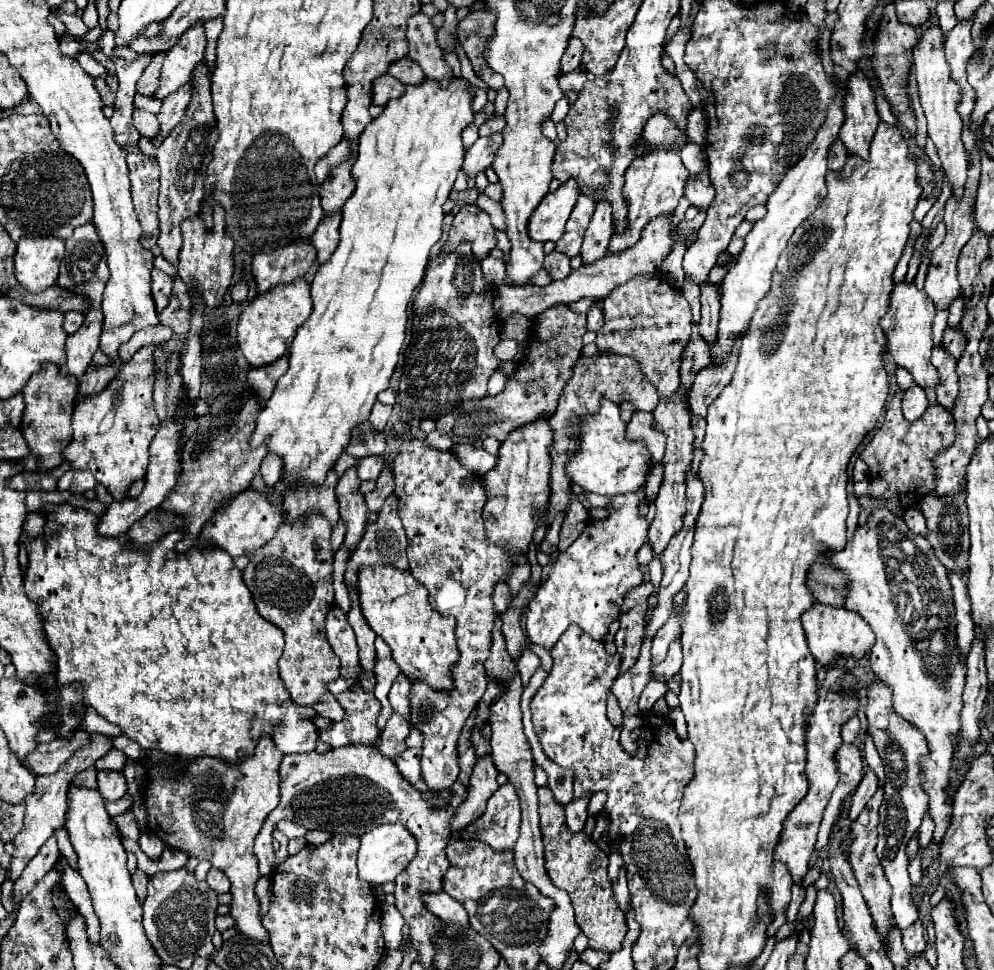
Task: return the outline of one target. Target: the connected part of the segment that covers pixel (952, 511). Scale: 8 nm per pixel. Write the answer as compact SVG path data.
M966 487L956 495L956 499L944 499L944 497L932 497L926 495L922 499L922 515L926 517L928 535L936 557L940 563L952 573L954 569L968 569L968 551L970 551L970 533L968 533L968 509L966 509Z

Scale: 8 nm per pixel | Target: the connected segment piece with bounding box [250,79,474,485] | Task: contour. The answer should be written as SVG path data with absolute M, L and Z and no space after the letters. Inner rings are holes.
M424 79L422 85L406 85L406 93L398 99L392 99L386 103L386 109L380 117L376 117L366 129L364 133L360 135L360 145L358 145L358 157L354 161L354 167L352 167L352 175L356 179L356 191L354 195L346 201L346 205L342 207L342 225L340 225L340 243L338 243L338 249L334 251L334 255L318 267L316 271L316 277L312 281L312 301L314 301L314 311L312 315L306 319L306 323L298 329L296 337L294 337L294 343L290 347L290 367L286 371L286 375L282 375L278 379L278 385L274 389L274 395L266 401L266 407L258 413L258 423L256 423L256 429L254 429L254 435L250 439L250 445L252 447L258 447L262 441L268 443L268 449L272 453L278 453L284 461L284 475L288 479L288 485L296 485L296 483L324 483L326 479L326 473L334 467L336 459L340 457L340 453L344 453L344 447L348 445L350 441L350 431L362 423L364 419L368 419L370 415L370 409L372 405L376 403L376 395L378 391L382 389L388 389L388 383L390 383L390 377L394 373L394 367L398 363L398 355L400 355L400 347L404 343L404 331L406 331L406 321L408 321L408 315L406 315L406 309L408 309L408 303L412 299L412 293L414 289L422 283L424 279L424 271L426 271L426 265L428 265L428 257L430 257L430 249L436 245L436 241L440 239L442 235L442 219L444 219L444 213L442 213L442 205L446 203L452 187L454 187L454 181L456 181L456 175L458 171L462 169L462 161L464 161L464 147L462 147L462 129L474 119L474 113L472 113L472 107L470 107L470 101L472 101L472 93L470 93L470 83L466 83L464 79L452 79L450 87L448 89L442 89L436 81L432 79Z

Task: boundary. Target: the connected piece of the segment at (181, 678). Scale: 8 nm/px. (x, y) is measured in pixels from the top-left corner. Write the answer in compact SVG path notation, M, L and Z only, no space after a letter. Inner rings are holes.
M70 503L42 505L38 509L38 513L46 515L46 525L38 537L26 541L30 563L28 563L28 571L24 577L24 587L26 587L30 601L40 605L40 613L46 621L44 629L46 629L50 647L58 655L58 685L60 687L64 687L66 683L80 683L86 705L94 707L100 717L118 725L124 731L124 735L134 739L136 743L140 743L140 747L144 751L160 749L168 755L178 755L178 757L188 757L188 759L200 757L200 755L212 755L212 757L222 757L234 765L234 763L240 763L238 755L250 755L254 751L254 747L258 743L258 731L270 731L276 747L282 753L308 753L308 751L316 749L318 727L310 721L310 717L314 717L316 711L312 707L302 707L302 705L292 703L292 699L286 693L286 687L282 685L282 679L278 675L278 659L284 649L284 635L276 625L272 625L270 621L262 619L260 613L256 613L252 593L244 585L242 573L236 569L230 555L226 555L214 543L206 543L206 545L194 543L190 547L192 551L174 555L176 543L184 537L182 531L170 531L162 539L148 543L148 545L128 547L128 545L132 545L128 535L102 537L96 529L98 517L86 509L74 507ZM130 553L136 553L136 563L132 563L132 565L130 565Z

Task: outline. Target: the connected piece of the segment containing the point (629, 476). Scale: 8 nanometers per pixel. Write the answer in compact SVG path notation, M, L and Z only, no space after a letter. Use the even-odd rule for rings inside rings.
M602 399L600 413L582 417L582 423L576 425L576 433L580 437L580 451L576 451L566 463L566 473L576 485L584 491L606 497L636 493L646 487L652 469L650 451L642 441L626 439L626 421L622 421L618 405Z

